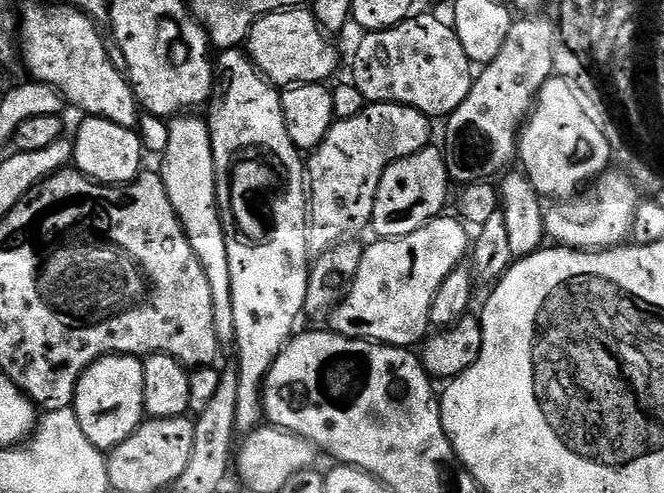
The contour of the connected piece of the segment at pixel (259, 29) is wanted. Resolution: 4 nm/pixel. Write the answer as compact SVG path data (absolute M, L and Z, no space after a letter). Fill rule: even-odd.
M307 7L271 12L252 23L246 51L257 71L281 89L294 84L324 84L336 72L340 56Z

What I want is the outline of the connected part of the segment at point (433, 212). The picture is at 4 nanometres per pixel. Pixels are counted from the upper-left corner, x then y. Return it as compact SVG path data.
M429 146L422 149L421 152L415 152L412 156L394 162L384 171L382 182L378 186L378 194L372 211L371 231L376 231L375 235L380 238L395 238L414 234L414 230L422 227L427 220L433 220L434 217L445 211L444 203L448 200L448 188L450 189L448 171L443 151L439 147Z

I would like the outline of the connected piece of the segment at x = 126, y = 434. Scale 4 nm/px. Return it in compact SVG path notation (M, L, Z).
M104 356L82 374L74 409L82 433L94 447L111 450L126 442L145 419L144 360L139 356Z

